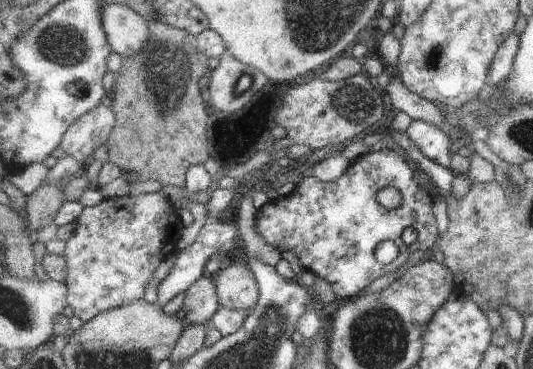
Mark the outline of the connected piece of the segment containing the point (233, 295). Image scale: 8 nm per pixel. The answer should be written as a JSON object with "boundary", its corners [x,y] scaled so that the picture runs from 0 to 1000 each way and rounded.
{"boundary":[[[443,705],[403,748],[415,824],[439,843],[473,843],[490,816],[490,778],[467,715]]]}

